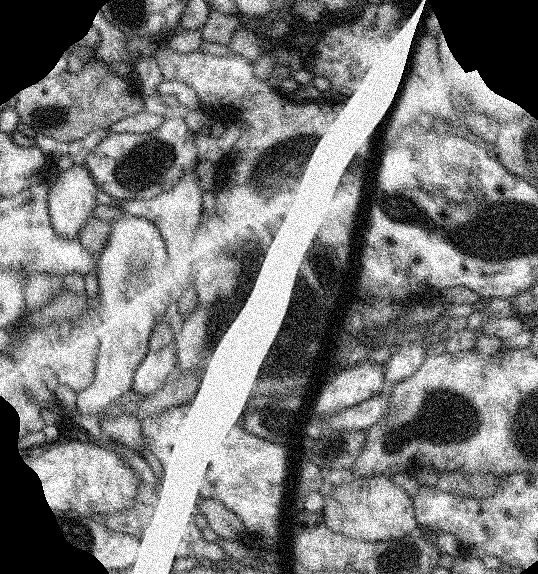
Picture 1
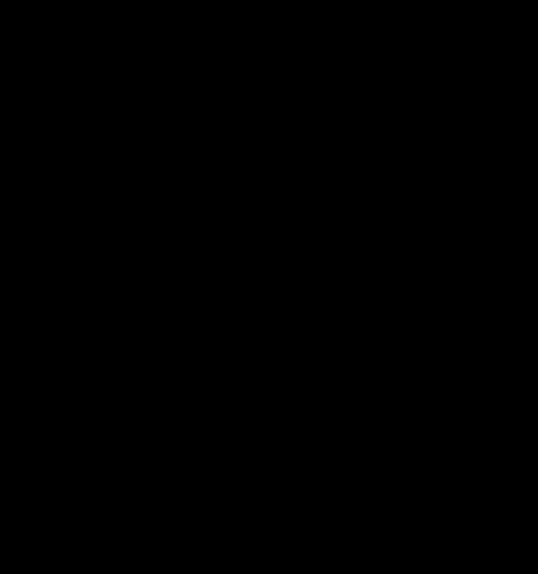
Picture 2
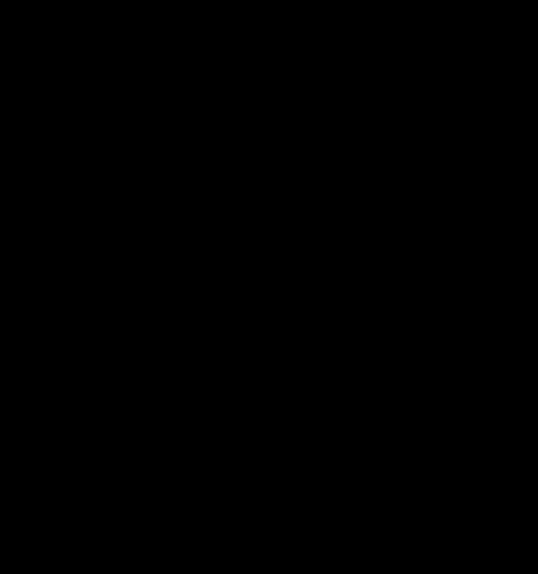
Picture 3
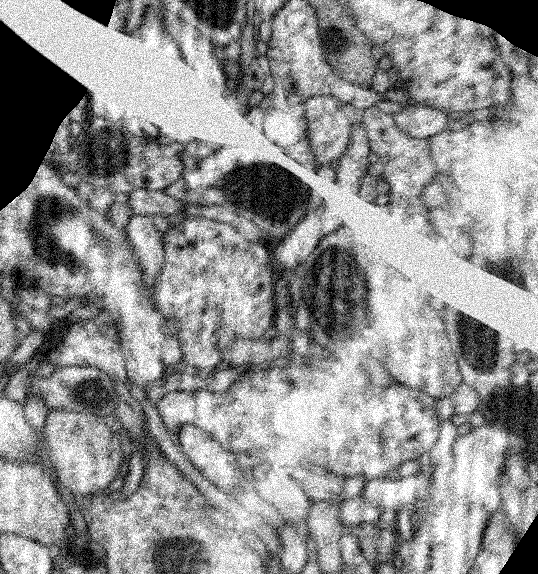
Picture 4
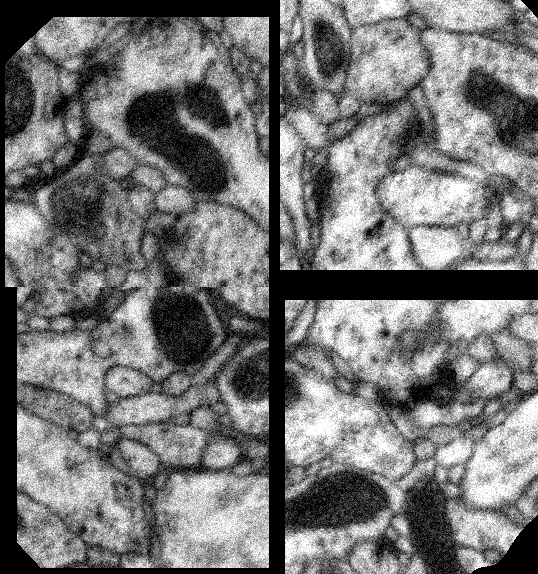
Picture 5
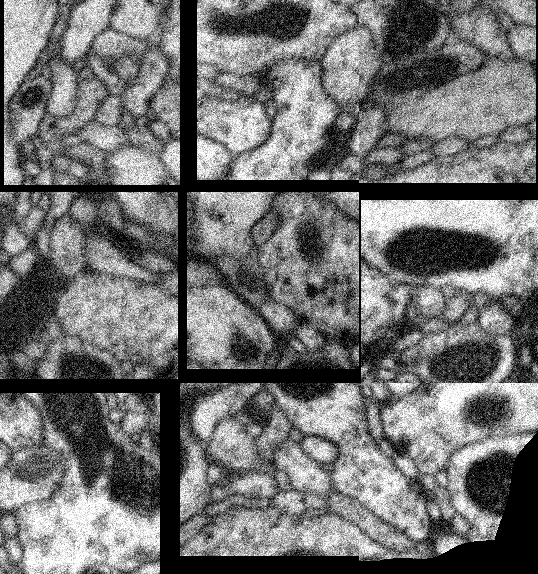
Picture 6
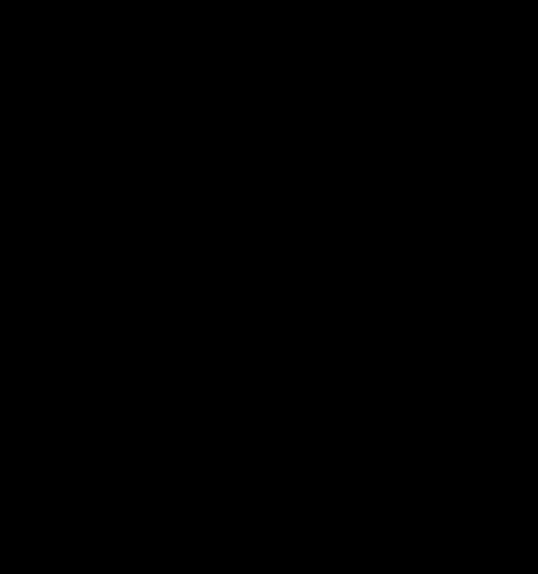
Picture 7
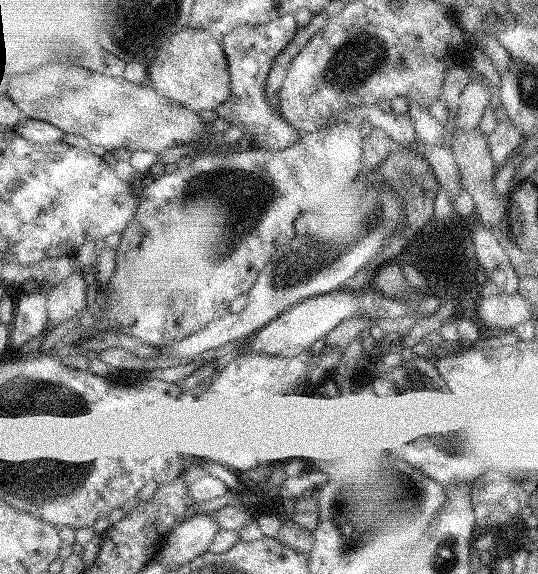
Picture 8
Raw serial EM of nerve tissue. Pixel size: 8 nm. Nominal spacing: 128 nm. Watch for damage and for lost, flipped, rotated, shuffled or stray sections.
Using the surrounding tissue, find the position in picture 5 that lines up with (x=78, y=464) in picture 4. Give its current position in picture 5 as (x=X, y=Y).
(x=401, y=50)

